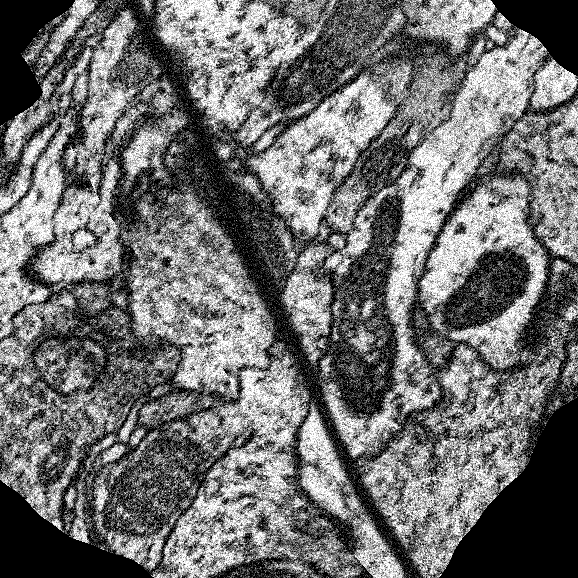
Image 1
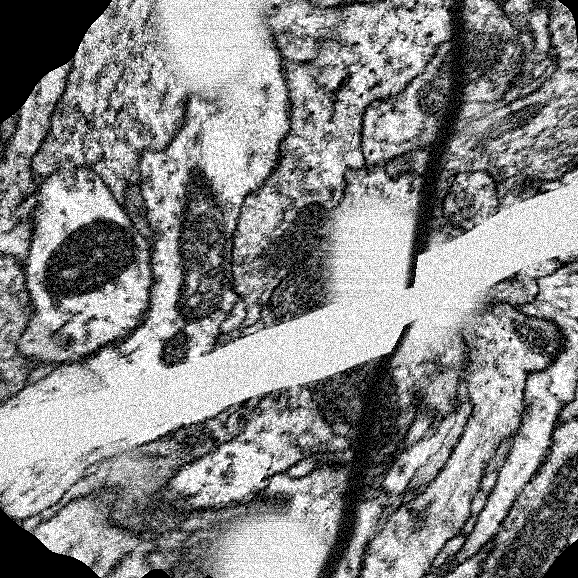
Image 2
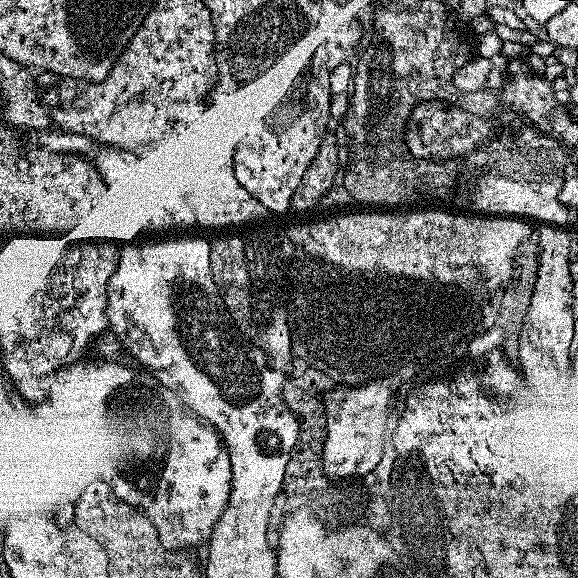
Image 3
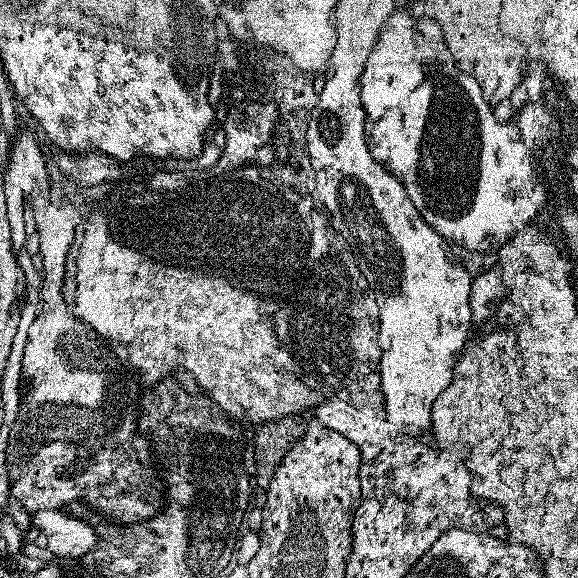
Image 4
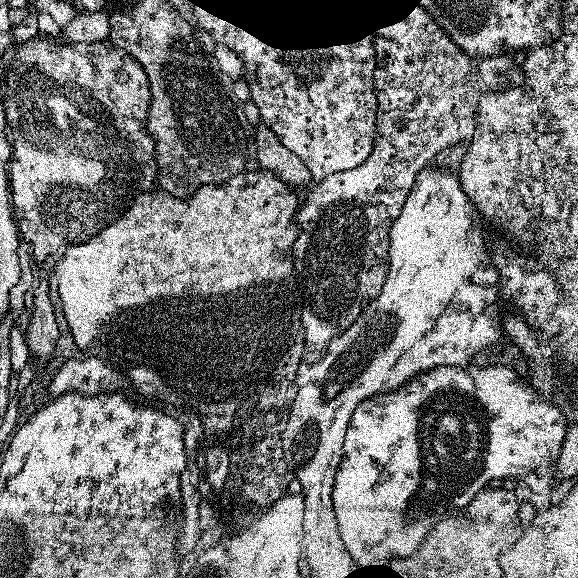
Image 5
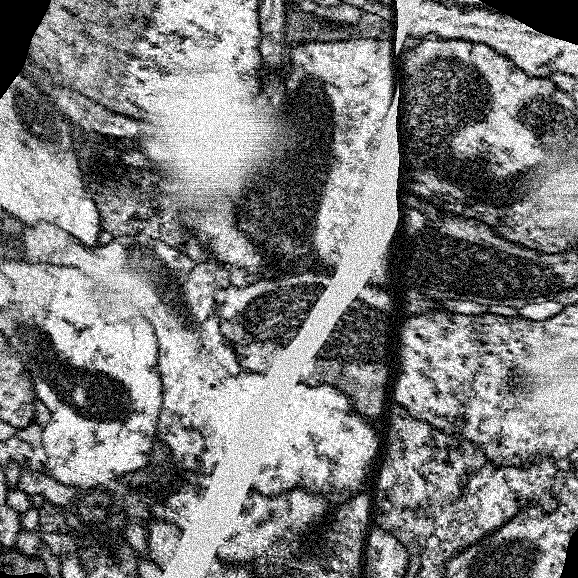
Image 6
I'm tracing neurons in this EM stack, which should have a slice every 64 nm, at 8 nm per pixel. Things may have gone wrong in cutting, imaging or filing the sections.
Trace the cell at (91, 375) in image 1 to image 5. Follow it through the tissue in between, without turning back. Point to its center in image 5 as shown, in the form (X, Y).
(76, 124)

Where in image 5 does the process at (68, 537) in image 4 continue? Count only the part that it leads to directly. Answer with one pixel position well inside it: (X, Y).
(89, 27)

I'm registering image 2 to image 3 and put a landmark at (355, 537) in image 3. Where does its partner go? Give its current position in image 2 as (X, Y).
(135, 538)

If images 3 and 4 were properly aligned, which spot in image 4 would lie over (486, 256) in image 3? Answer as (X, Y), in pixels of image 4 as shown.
(121, 291)

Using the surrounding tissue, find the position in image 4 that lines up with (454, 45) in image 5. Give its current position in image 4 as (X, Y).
(430, 550)

